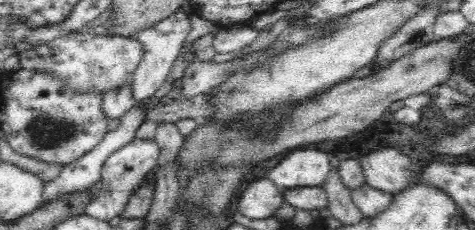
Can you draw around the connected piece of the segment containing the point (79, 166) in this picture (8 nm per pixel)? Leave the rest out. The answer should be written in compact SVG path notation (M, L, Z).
M142 102L137 104L133 109L130 109L124 117L120 117L120 124L116 131L106 132L106 135L96 144L96 147L93 147L88 153L75 159L72 163L65 165L55 177L56 179L46 181L42 202L55 201L62 195L75 192L88 192L92 188L92 185L95 185L101 179L101 169L106 159L112 153L118 151L120 147L124 147L124 145L130 143L135 138L135 133L146 116L147 112L144 111L144 102Z

